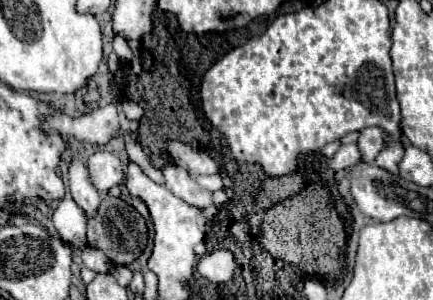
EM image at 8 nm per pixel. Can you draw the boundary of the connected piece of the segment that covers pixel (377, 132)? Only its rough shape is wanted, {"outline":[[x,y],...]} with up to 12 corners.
{"outline":[[383,127],[361,131],[359,149],[365,163],[387,147],[387,131]]}

